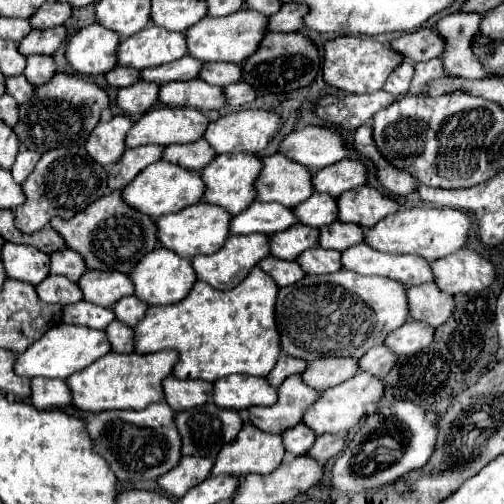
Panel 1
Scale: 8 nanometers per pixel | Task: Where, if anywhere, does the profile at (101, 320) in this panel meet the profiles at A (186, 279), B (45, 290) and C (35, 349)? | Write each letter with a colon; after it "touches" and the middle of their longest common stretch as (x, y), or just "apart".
A: apart
B: touches (73, 303)
C: touches (83, 325)

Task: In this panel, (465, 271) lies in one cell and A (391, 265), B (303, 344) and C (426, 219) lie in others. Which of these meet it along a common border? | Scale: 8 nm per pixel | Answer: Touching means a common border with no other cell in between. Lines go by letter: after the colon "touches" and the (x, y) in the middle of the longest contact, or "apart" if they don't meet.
A: touches (433, 271)
B: apart
C: touches (449, 255)

